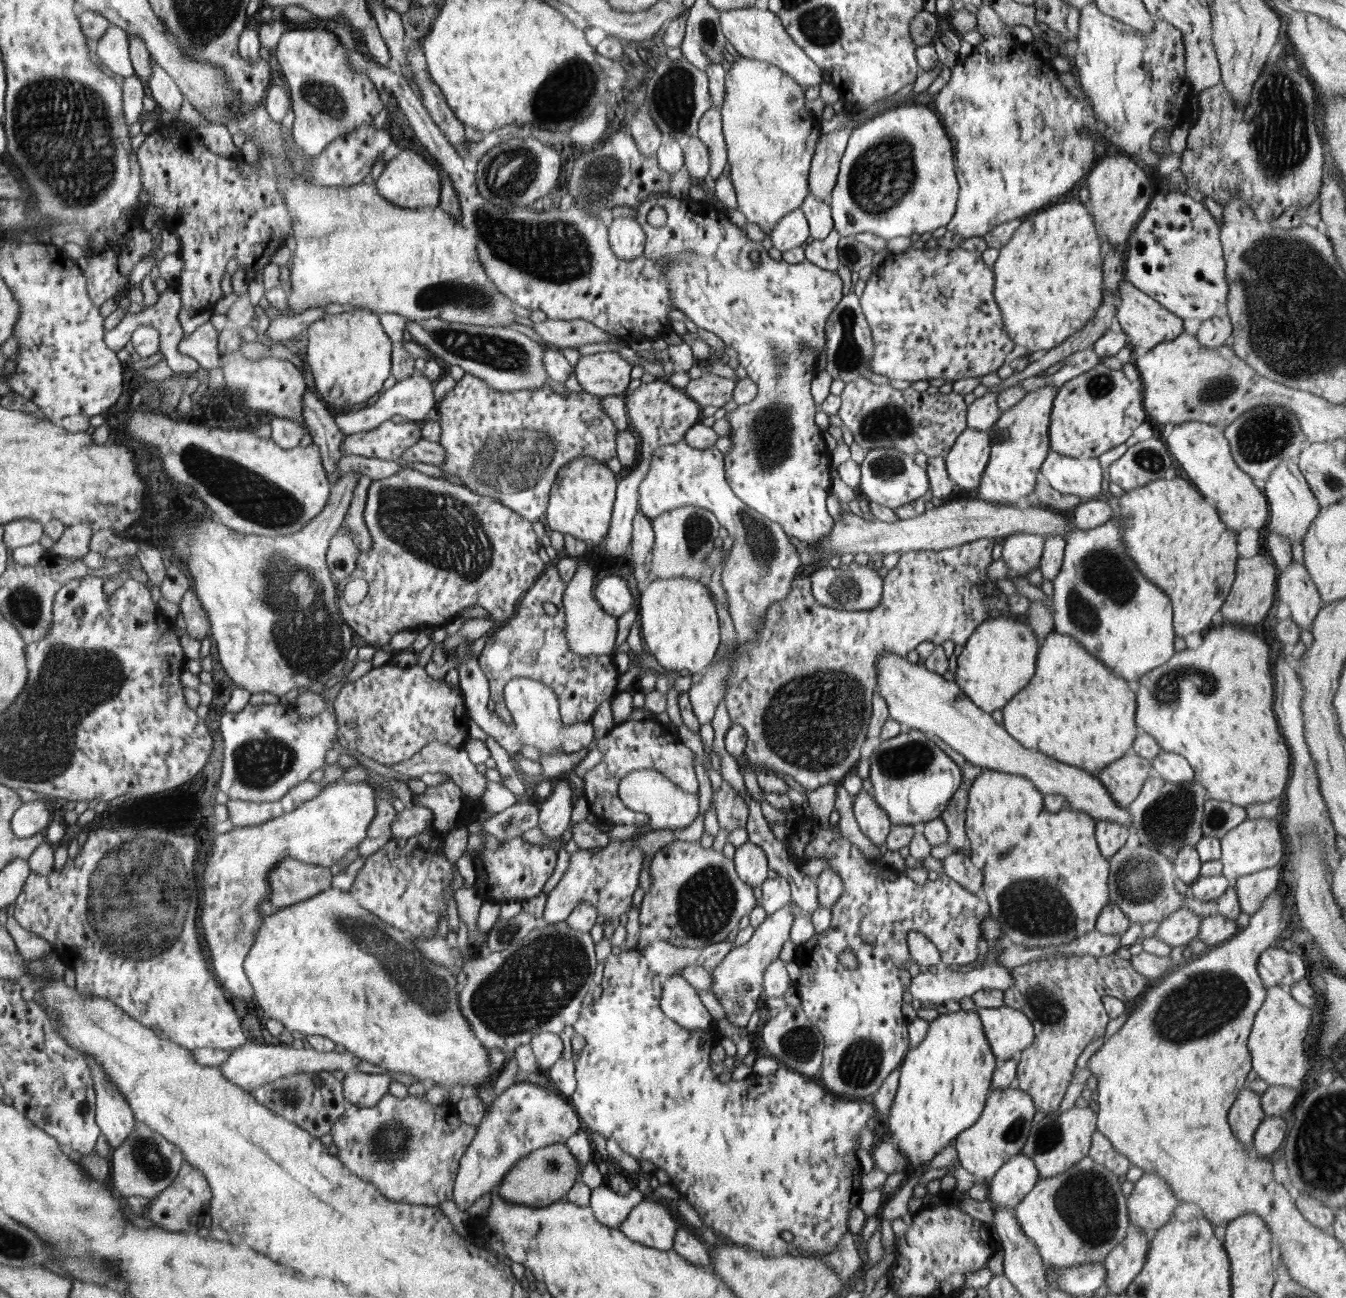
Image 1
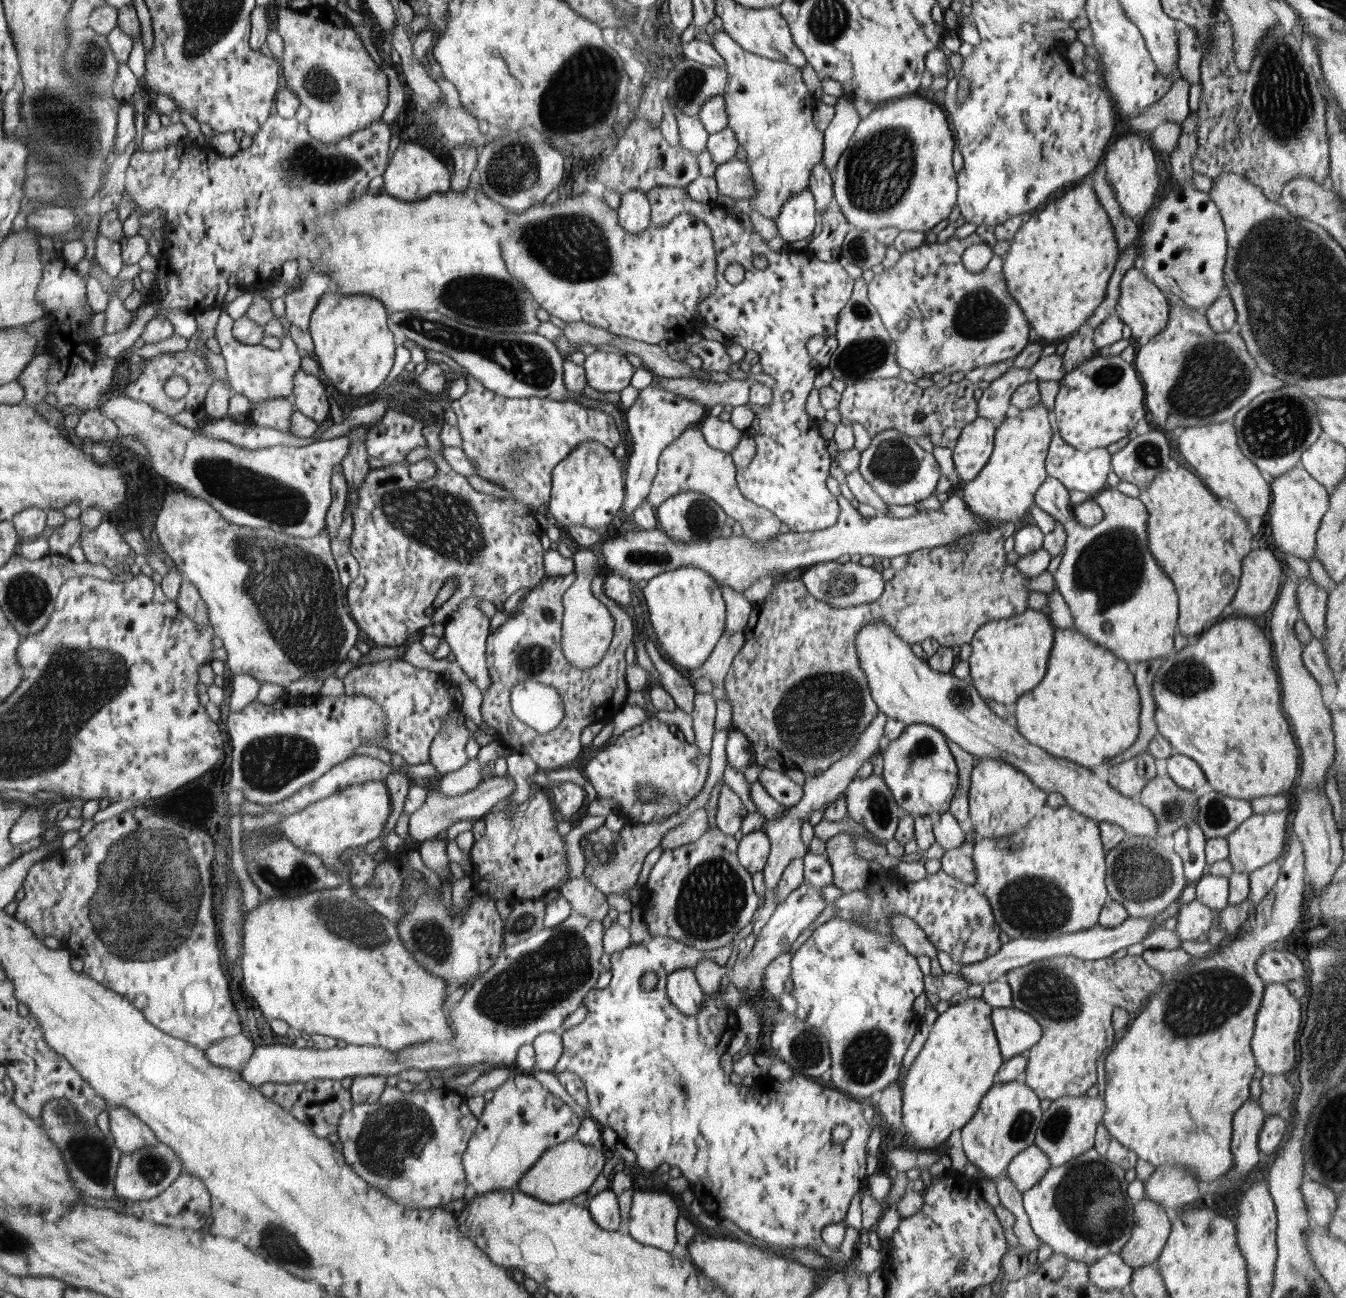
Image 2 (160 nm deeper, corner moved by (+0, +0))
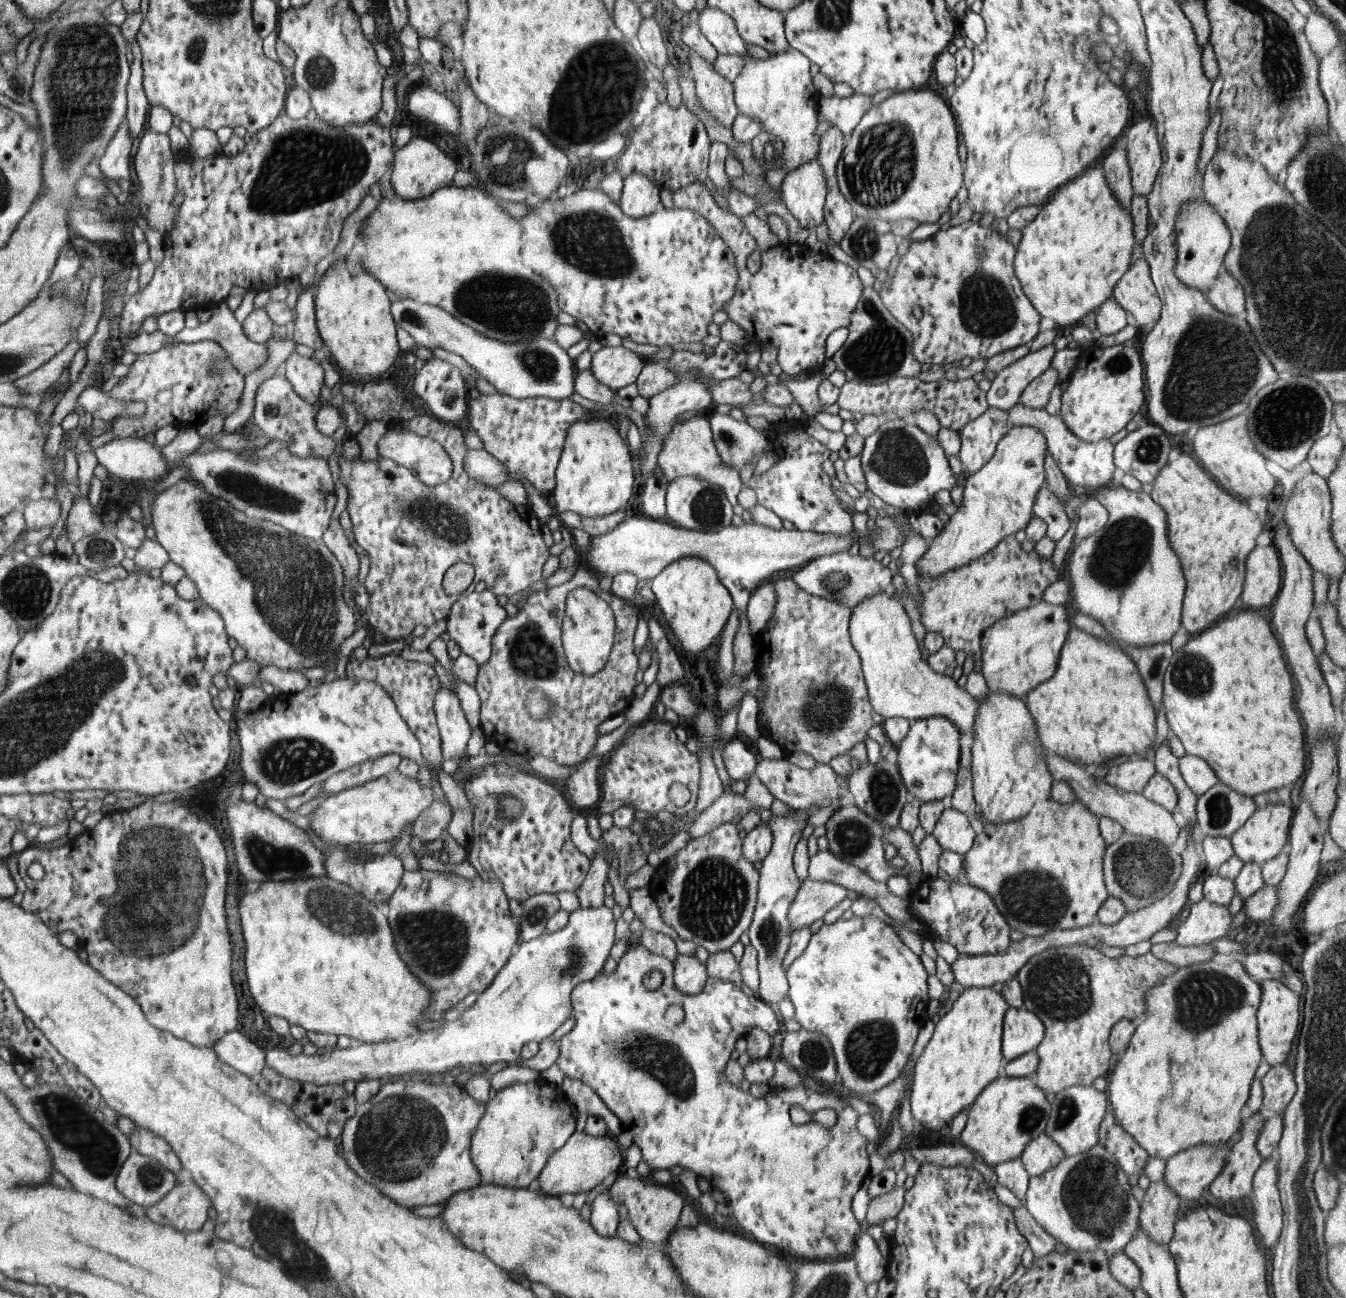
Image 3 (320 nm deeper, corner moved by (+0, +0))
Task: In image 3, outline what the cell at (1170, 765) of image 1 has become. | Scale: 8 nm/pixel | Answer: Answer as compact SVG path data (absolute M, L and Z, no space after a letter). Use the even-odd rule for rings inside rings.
M1187 754L1180 757L1179 769L1185 783L1197 795L1204 794L1219 781L1214 769L1199 756Z

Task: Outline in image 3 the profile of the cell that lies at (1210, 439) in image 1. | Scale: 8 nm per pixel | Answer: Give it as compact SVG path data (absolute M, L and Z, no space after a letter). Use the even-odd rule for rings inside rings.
M1244 414L1234 416L1219 424L1200 428L1194 439L1194 456L1204 466L1208 474L1218 482L1218 486L1238 498L1252 498L1271 494L1276 486L1276 479L1266 469L1266 457L1257 451L1256 445L1249 438L1248 420Z

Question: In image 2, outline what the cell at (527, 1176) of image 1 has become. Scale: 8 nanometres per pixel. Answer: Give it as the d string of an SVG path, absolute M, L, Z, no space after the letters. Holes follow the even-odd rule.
M575 1138L551 1147L535 1166L531 1168L517 1184L516 1190L528 1193L548 1204L556 1204L580 1196L594 1184L606 1164L606 1154L599 1146L585 1145Z

